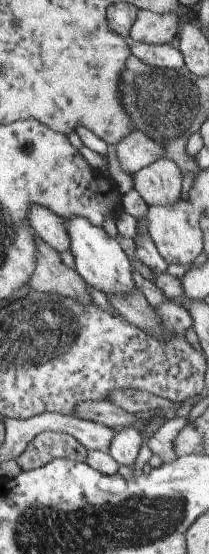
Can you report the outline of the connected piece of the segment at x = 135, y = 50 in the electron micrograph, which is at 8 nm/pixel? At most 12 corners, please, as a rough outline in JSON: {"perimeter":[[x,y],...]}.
{"perimeter":[[133,42],[129,51],[147,67],[176,70],[181,53],[170,44]]}

